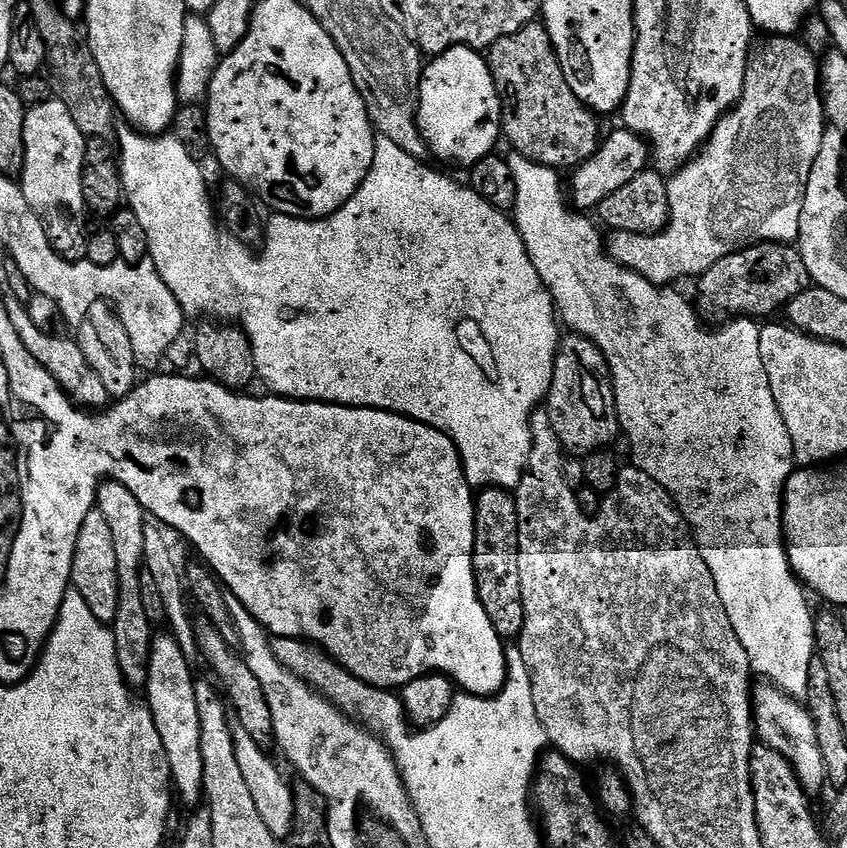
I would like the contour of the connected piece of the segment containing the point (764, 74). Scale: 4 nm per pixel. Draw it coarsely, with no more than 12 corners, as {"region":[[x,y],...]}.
{"region":[[769,35],[744,93],[668,180],[652,284],[799,241],[826,127],[817,57]]}

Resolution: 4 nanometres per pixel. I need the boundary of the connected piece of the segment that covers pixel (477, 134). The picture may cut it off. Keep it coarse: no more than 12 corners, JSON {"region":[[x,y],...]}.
{"region":[[477,49],[425,63],[416,125],[429,153],[471,166],[502,140]]}

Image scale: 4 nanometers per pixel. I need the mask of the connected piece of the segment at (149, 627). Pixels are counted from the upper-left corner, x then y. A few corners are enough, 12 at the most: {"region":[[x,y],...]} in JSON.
{"region":[[116,480],[96,508],[114,534],[110,625],[124,683],[148,682],[154,625],[142,602],[146,513]]}

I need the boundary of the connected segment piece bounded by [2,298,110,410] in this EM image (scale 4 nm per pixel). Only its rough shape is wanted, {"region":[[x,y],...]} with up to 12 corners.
{"region":[[25,301],[3,308],[22,346],[85,410],[110,397],[77,341],[34,324]]}

